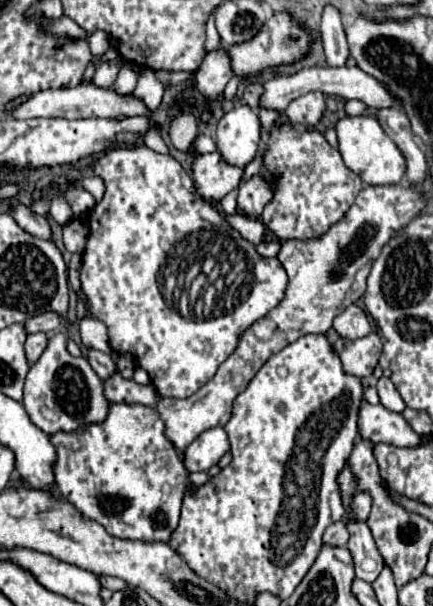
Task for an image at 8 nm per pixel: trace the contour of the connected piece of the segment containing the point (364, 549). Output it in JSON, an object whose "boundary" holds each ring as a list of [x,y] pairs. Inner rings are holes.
{"boundary":[[[347,522],[347,524],[349,524],[347,530],[351,534],[347,548],[355,562],[355,576],[365,582],[375,582],[385,562],[373,542],[371,530],[367,528],[365,522]]]}

